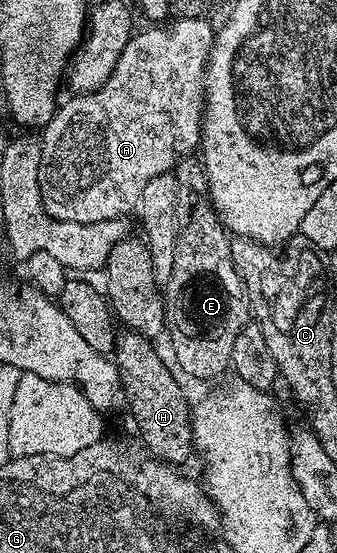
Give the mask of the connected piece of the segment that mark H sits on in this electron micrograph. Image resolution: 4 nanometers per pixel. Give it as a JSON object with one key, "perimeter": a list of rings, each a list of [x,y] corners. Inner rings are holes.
{"perimeter":[[[119,332],[114,338],[112,360],[122,377],[125,408],[130,408],[130,417],[146,444],[145,452],[163,463],[178,467],[181,466],[181,461],[192,457],[192,405],[191,402],[186,402],[186,397],[174,378],[175,370],[162,362],[162,357],[154,350],[154,345],[151,338],[139,333]]]}

